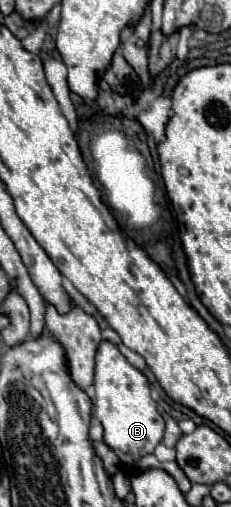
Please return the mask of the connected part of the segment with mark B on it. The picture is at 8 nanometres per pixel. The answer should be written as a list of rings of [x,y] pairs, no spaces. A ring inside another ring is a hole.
[[[103,341],[95,357],[95,415],[103,425],[103,441],[109,445],[125,473],[135,473],[135,463],[155,451],[163,439],[165,421],[151,399],[147,377],[135,369],[117,349],[115,343]]]

